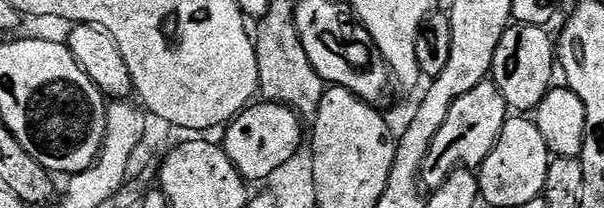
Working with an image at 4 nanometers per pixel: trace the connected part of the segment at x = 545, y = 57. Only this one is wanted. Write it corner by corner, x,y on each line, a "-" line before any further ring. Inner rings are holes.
511,24
495,48
491,81
503,92
505,105
513,112
533,112
543,100
543,96
554,85
555,78
555,38
544,26
522,26

